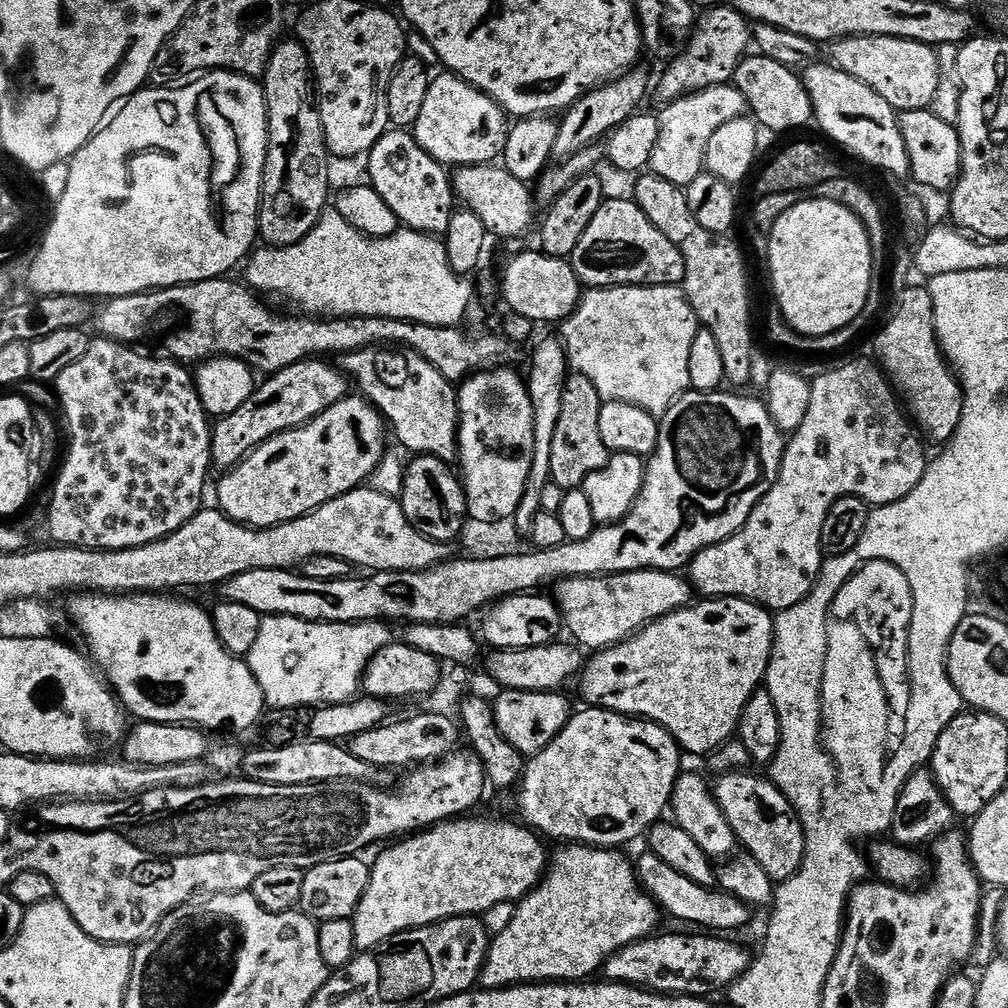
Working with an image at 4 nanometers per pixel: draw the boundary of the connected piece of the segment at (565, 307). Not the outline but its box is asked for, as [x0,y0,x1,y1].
[502,250,582,326]

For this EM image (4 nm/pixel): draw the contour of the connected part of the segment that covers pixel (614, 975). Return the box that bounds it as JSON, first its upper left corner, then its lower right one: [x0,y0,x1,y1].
[602,934,753,997]

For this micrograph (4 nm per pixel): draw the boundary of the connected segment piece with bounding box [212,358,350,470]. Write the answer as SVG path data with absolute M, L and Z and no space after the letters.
M324 358L300 360L294 366L286 366L280 372L271 373L264 385L253 387L252 396L242 402L238 410L215 421L212 430L212 468L235 468L246 459L259 444L264 444L280 432L301 428L318 414L330 410L350 392L350 380L339 367Z

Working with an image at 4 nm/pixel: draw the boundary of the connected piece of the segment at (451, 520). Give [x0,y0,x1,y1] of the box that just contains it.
[398,456,468,541]

